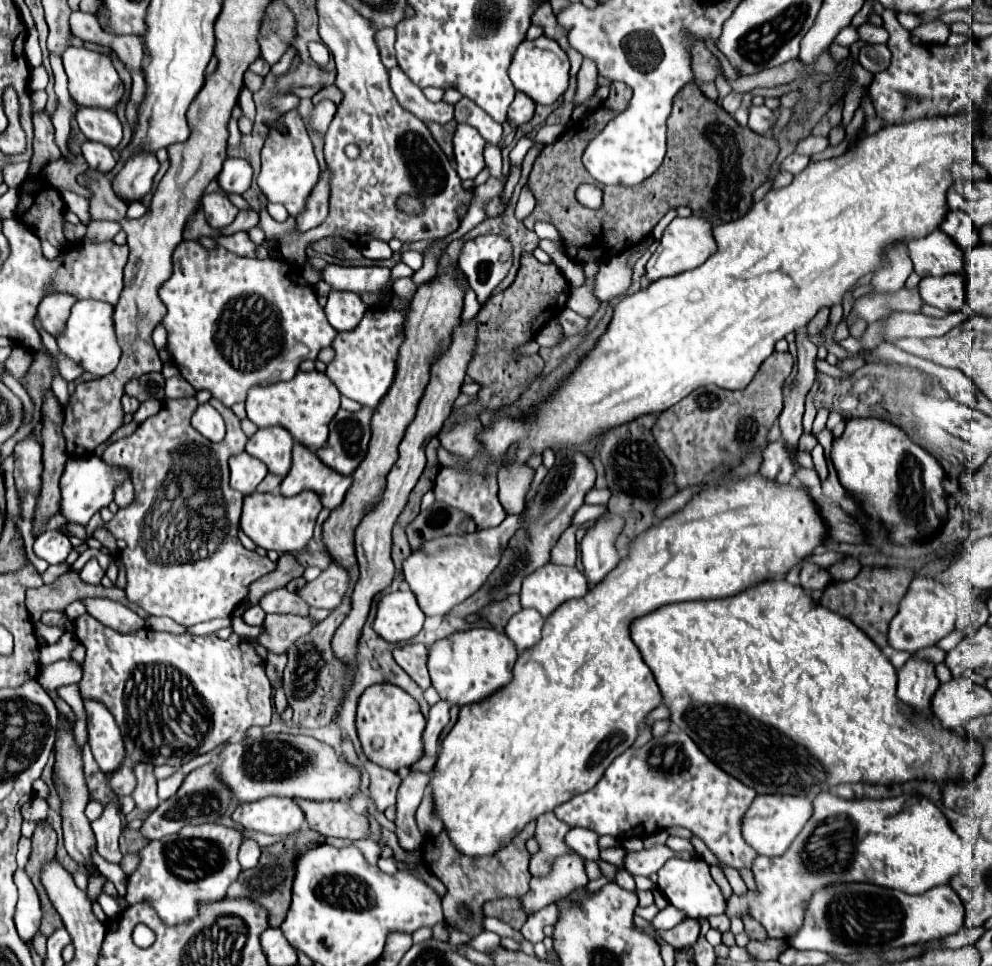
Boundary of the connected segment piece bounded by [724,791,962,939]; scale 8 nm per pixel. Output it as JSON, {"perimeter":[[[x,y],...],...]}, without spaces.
{"perimeter":[[[828,791],[820,793],[814,801],[814,813],[806,827],[798,833],[798,839],[790,845],[786,855],[780,857],[762,857],[754,859],[754,881],[756,891],[746,891],[744,895],[732,893],[726,903],[728,917],[746,917],[750,915],[768,931],[768,937],[774,939],[790,939],[798,927],[802,927],[806,903],[810,903],[810,895],[818,891],[818,887],[828,887],[828,883],[874,883],[882,887],[890,887],[896,891],[904,891],[910,895],[924,893],[932,887],[946,885],[960,867],[962,841],[950,829],[942,811],[922,795],[902,795],[892,799],[842,799],[830,795]]]}

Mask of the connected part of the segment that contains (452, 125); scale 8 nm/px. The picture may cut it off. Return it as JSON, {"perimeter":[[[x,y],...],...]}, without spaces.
{"perimeter":[[[450,121],[446,125],[438,125],[438,123],[426,123],[428,129],[432,131],[432,137],[436,139],[436,143],[442,147],[442,151],[448,155],[448,159],[452,159],[452,135],[456,129],[456,121]]]}

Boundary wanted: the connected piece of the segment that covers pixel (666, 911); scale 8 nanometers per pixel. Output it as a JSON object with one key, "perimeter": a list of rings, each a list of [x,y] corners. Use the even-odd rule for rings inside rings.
{"perimeter":[[[666,905],[666,907],[650,921],[650,925],[652,925],[654,929],[670,929],[670,927],[678,925],[682,919],[686,919],[686,913],[684,913],[684,911],[676,909],[674,905]]]}

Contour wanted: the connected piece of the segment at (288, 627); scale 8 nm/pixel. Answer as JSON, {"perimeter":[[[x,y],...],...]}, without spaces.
{"perimeter":[[[266,615],[264,633],[258,641],[274,653],[286,653],[288,647],[302,635],[308,635],[314,627],[312,617],[298,617],[298,615]]]}

